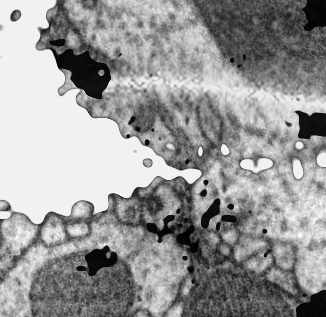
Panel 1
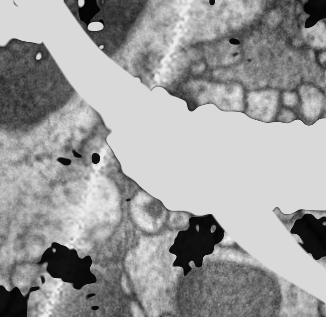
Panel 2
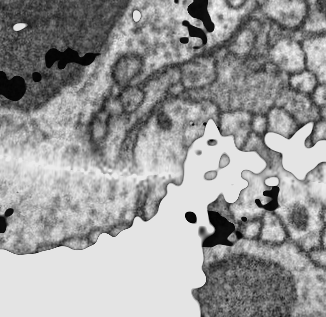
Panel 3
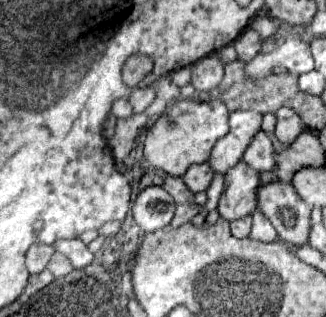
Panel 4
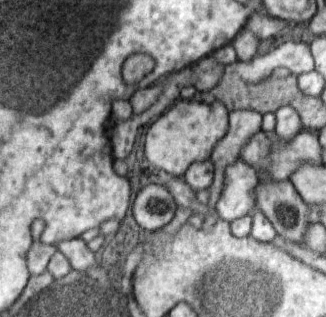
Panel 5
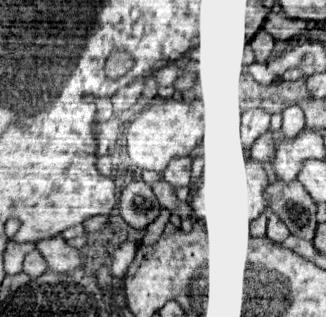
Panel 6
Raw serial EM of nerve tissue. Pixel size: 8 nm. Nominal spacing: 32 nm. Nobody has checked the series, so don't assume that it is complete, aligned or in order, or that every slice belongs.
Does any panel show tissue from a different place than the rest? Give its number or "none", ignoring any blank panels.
none

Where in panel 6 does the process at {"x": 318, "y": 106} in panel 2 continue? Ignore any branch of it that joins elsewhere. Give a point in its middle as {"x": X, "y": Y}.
{"x": 294, "y": 122}

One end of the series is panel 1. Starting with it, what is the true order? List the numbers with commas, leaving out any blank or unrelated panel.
1, 2, 3, 4, 5, 6

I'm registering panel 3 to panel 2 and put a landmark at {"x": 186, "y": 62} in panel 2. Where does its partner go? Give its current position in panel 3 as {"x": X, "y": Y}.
{"x": 165, "y": 83}

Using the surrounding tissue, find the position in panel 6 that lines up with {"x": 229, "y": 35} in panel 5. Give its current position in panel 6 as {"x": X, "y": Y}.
{"x": 249, "y": 36}

